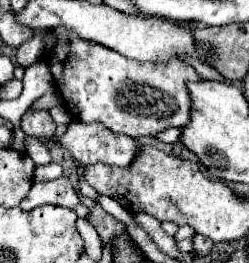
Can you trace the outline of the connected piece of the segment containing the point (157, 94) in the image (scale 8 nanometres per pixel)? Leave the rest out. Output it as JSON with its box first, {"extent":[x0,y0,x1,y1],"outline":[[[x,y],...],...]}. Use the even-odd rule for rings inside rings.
{"extent":[17,27,199,139],"outline":[[[55,27],[49,31],[35,29],[33,37],[17,49],[17,63],[21,67],[37,61],[47,63],[65,105],[81,123],[101,123],[113,133],[137,139],[157,135],[169,127],[183,127],[189,121],[187,81],[199,81],[199,75],[191,65],[175,57],[167,63],[141,63],[95,41],[75,37],[75,31],[67,27]],[[47,35],[55,37],[51,47],[45,43]]]}

